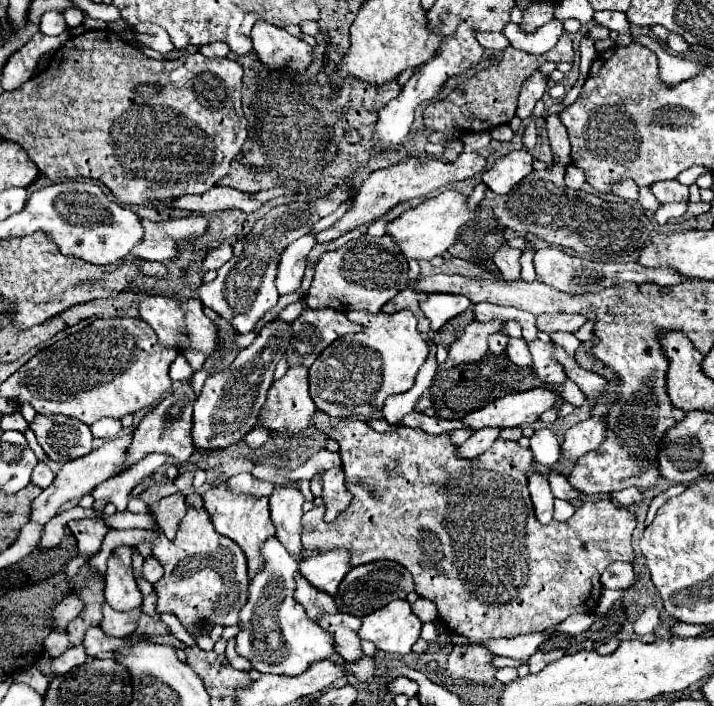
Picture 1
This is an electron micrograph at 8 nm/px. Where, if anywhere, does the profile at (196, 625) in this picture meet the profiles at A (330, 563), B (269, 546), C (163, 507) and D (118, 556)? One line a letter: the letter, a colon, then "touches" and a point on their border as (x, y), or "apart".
A: apart
B: touches (245, 602)
C: touches (177, 528)
D: touches (111, 553)

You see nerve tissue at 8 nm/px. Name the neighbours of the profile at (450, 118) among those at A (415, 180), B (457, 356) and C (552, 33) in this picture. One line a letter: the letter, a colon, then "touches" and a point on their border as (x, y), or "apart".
A: touches (474, 131)
B: apart
C: touches (537, 54)

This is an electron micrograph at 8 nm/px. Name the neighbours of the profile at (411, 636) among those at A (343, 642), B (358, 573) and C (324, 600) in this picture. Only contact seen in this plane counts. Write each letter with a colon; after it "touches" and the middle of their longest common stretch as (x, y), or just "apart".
A: touches (359, 629)
B: touches (383, 606)
C: apart

